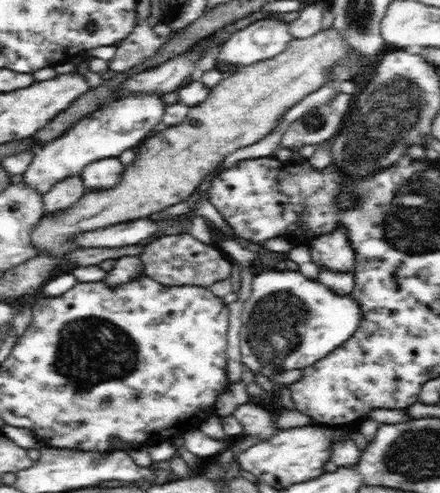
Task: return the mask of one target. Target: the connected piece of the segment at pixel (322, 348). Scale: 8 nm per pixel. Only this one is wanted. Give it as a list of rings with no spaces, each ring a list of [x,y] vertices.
[[[269,270],[262,271],[260,274],[256,274],[252,278],[251,294],[244,302],[245,310],[242,310],[240,314],[241,328],[239,332],[240,338],[240,354],[242,356],[242,362],[247,364],[252,372],[255,374],[263,374],[270,378],[271,376],[278,375],[279,372],[290,371],[291,369],[299,369],[310,367],[311,364],[317,363],[322,358],[325,358],[330,352],[333,352],[336,348],[339,348],[344,342],[347,342],[360,325],[361,310],[352,294],[338,294],[335,293],[330,287],[325,286],[317,278],[309,278],[303,276],[299,271],[291,270]]]

